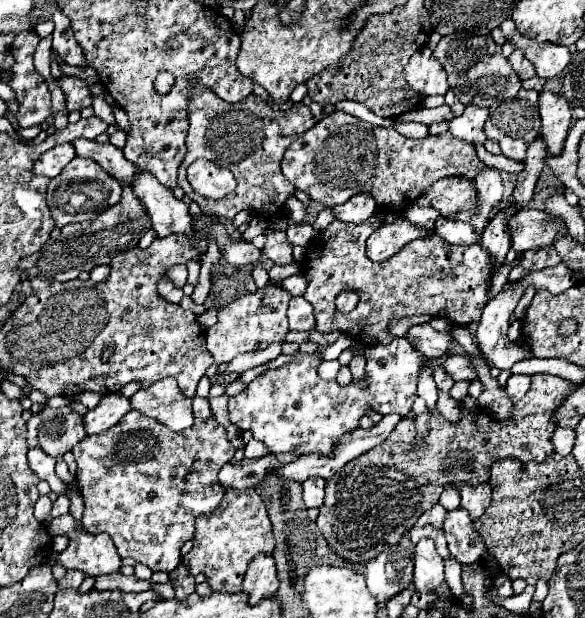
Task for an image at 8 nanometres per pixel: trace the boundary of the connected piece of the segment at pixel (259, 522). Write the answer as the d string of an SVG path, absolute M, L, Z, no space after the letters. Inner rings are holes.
M228 490L220 502L220 508L214 512L214 520L212 514L202 514L196 518L196 536L192 542L194 548L182 558L182 562L194 576L206 574L214 592L242 592L242 580L250 560L260 552L272 554L276 546L266 506L254 490L240 490L240 494Z

